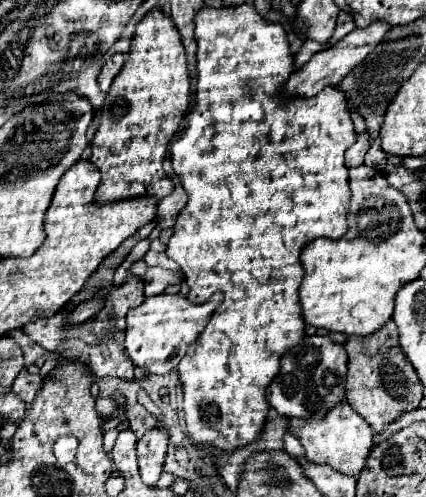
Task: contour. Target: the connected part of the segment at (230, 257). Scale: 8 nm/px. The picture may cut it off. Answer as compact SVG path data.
M239 4L239 6L203 6L201 12L195 16L195 38L197 38L197 90L195 90L195 106L185 112L181 118L181 130L173 136L173 142L169 142L169 154L171 154L171 164L175 174L179 174L181 184L185 184L187 190L187 206L179 212L175 226L173 226L173 236L167 244L167 256L177 262L181 272L185 274L185 282L189 286L187 300L193 304L209 302L215 292L223 294L223 300L219 308L211 314L205 330L197 336L197 340L187 348L185 358L179 362L179 380L183 384L183 410L185 410L185 420L187 420L187 430L195 442L203 442L221 450L233 450L237 446L249 444L259 436L263 430L265 418L267 418L267 398L265 398L265 388L267 384L275 378L279 372L279 358L293 348L301 338L305 336L303 328L303 316L299 308L299 298L297 298L297 288L299 288L305 270L301 269L299 261L301 248L309 244L315 238L327 236L327 238L341 238L347 230L345 216L349 212L349 184L347 184L347 166L343 160L345 150L357 140L349 108L345 108L345 94L337 86L327 86L323 88L315 98L287 98L283 92L283 86L289 78L289 74L295 70L293 54L289 50L287 42L287 32L279 22L269 22L265 20L253 4Z

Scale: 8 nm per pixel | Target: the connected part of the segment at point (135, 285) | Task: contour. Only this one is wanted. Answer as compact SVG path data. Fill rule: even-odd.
M131 272L127 274L125 282L121 286L105 286L101 290L95 292L95 296L99 292L105 292L103 296L103 308L89 320L75 324L75 326L67 326L67 318L59 320L59 316L71 316L75 306L63 306L57 314L53 314L51 318L39 318L37 322L25 324L23 332L35 340L37 344L41 344L45 350L49 352L59 352L63 358L67 360L77 360L81 364L85 364L91 372L95 372L97 376L119 376L123 380L133 380L133 362L129 360L129 356L125 354L125 346L123 346L123 338L125 338L125 316L131 308L139 306L145 296L143 296L143 280L133 276Z

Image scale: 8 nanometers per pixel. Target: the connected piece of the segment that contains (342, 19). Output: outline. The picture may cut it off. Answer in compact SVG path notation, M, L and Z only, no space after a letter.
M339 12L339 20L337 20L337 28L329 40L329 44L335 44L337 40L341 40L343 36L347 36L351 30L355 30L355 24L351 20L351 16L347 12Z

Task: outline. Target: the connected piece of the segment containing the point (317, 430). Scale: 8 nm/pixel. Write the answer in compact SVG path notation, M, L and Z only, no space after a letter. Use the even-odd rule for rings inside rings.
M347 402L333 408L333 412L327 412L321 420L289 418L289 432L303 444L307 460L329 464L331 468L347 476L357 476L363 470L365 458L373 446L373 430L361 416L357 416L357 412L353 412L353 408L349 408Z

